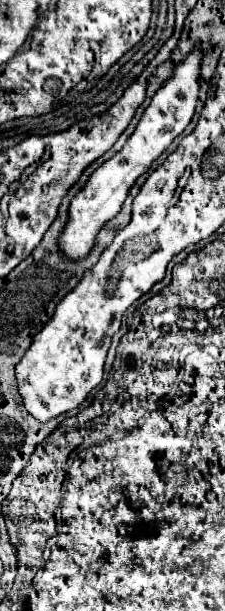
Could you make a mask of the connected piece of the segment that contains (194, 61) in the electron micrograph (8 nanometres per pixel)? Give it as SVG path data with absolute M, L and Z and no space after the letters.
M200 42L194 46L194 50L174 66L172 76L158 88L158 92L152 96L150 104L146 106L136 130L124 144L120 152L116 152L110 160L106 160L102 166L98 166L86 186L72 198L68 206L68 222L64 226L64 232L58 236L58 248L62 254L66 254L68 260L82 260L90 254L94 248L96 234L120 212L128 190L132 184L150 170L154 160L184 132L184 128L190 124L196 104L198 104L198 88L200 88L200 64L202 64L204 52L200 48Z

